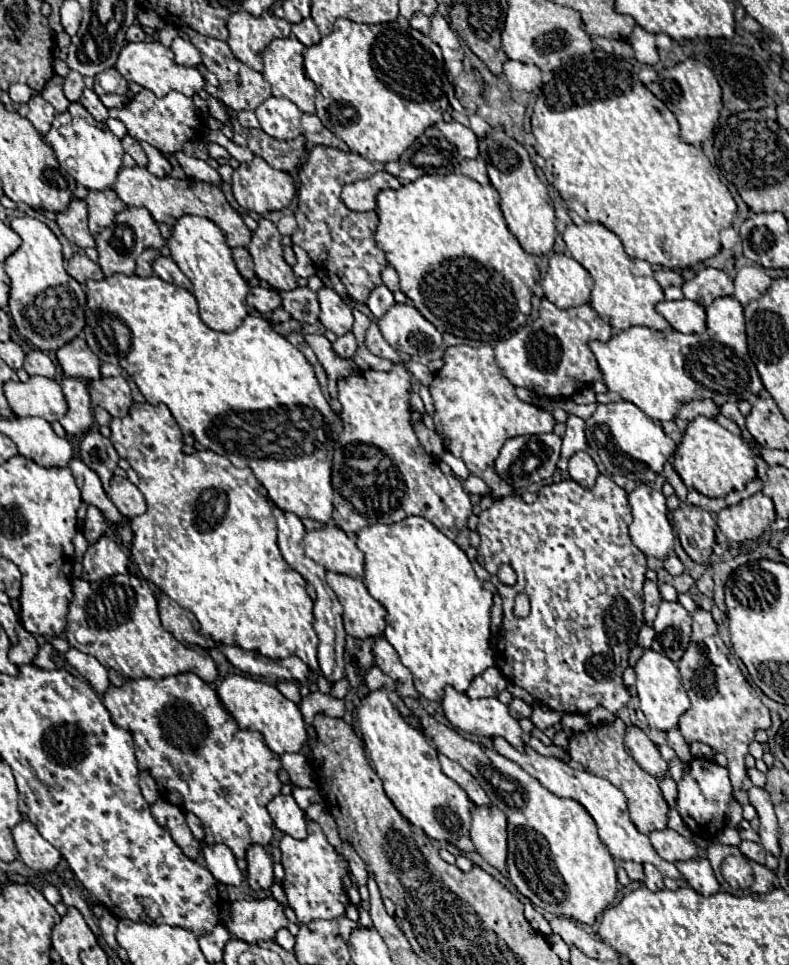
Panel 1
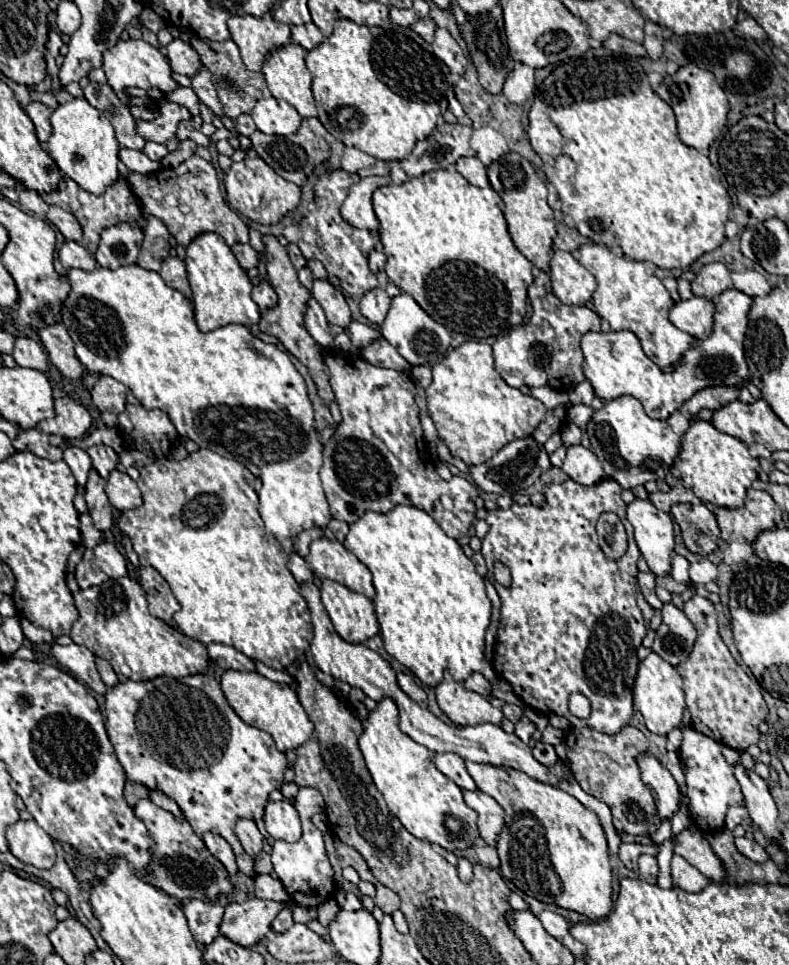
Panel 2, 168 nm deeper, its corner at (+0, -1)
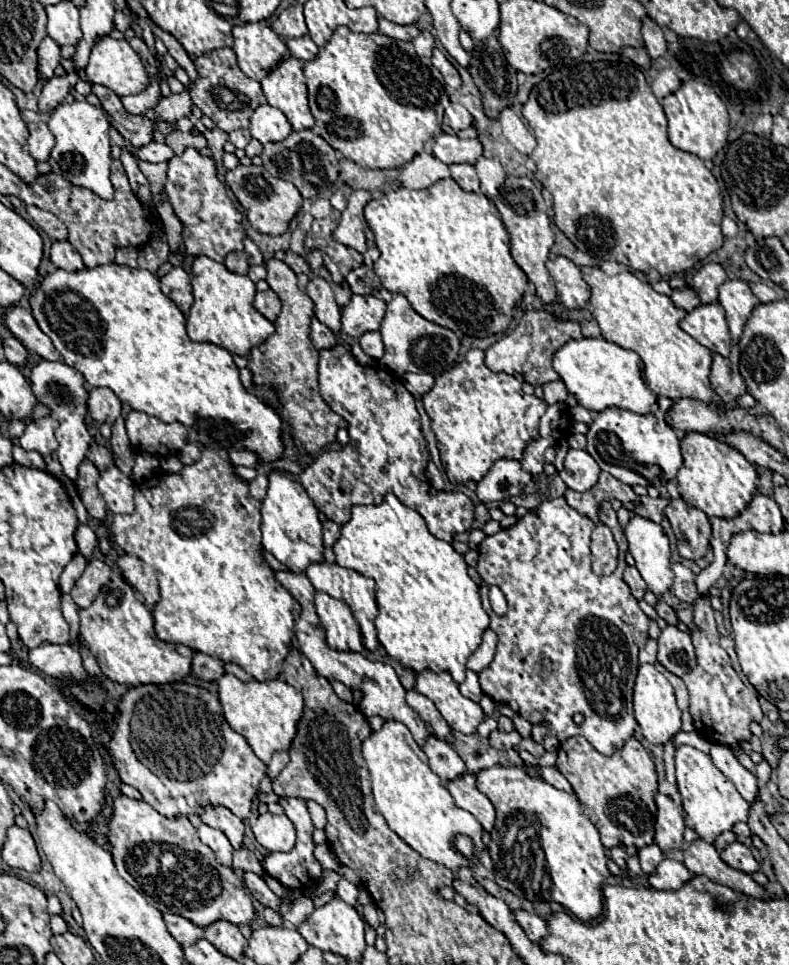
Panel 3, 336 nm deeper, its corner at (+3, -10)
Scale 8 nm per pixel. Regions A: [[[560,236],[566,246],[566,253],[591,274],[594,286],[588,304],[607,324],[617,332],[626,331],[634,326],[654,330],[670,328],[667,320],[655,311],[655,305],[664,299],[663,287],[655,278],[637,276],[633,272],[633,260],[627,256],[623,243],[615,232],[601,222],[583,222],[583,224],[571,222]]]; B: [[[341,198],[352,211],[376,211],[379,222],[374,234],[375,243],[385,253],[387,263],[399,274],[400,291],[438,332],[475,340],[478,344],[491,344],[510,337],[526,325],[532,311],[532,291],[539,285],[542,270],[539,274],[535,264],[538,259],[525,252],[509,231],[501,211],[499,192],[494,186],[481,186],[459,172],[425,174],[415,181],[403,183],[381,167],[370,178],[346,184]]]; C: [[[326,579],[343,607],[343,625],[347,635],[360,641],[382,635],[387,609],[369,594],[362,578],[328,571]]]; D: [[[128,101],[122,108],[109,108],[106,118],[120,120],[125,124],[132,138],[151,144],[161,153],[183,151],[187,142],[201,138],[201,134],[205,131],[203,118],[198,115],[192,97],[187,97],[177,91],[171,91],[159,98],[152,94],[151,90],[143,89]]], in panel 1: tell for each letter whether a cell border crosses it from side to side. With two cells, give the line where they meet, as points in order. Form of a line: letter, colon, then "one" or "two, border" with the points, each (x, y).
A: one
B: two, border (404, 183), (398, 188), (383, 189), (376, 196), (376, 210)
C: one
D: one

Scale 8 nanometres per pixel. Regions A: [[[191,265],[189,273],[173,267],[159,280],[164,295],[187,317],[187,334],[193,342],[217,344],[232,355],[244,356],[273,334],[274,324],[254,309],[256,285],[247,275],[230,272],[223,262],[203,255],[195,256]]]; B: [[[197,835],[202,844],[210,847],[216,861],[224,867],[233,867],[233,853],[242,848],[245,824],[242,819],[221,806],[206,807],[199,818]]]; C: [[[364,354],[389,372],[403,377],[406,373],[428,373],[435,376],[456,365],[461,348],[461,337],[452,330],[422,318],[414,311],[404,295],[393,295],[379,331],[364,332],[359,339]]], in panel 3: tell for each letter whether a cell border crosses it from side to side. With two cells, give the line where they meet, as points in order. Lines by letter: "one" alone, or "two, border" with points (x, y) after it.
A: two, border (189, 273), (193, 302), (187, 316)
B: two, border (200, 823), (203, 822), (216, 827), (235, 849)
C: two, border (379, 330), (380, 339), (383, 344), (383, 354), (377, 361)

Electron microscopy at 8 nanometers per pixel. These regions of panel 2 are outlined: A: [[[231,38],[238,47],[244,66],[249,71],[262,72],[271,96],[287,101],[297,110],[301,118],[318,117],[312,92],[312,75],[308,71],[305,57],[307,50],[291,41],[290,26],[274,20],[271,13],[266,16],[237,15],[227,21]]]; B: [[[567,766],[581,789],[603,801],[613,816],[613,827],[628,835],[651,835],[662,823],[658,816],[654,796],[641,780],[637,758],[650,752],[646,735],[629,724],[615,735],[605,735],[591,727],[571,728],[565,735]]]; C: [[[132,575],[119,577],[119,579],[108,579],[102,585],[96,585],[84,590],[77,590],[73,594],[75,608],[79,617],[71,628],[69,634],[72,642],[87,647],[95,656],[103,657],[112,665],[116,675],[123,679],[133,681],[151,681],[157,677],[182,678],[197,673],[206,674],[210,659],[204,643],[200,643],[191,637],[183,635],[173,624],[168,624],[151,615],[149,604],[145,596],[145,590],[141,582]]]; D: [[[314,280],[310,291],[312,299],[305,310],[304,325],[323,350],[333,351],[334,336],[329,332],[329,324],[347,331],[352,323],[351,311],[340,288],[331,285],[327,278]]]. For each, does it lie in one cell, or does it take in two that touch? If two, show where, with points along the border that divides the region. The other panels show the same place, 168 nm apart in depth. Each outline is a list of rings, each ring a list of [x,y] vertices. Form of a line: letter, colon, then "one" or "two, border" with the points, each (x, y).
A: two, border (292, 42), (275, 50), (262, 64), (262, 71)
B: one
C: one
D: two, border (312, 298), (323, 311), (329, 323)

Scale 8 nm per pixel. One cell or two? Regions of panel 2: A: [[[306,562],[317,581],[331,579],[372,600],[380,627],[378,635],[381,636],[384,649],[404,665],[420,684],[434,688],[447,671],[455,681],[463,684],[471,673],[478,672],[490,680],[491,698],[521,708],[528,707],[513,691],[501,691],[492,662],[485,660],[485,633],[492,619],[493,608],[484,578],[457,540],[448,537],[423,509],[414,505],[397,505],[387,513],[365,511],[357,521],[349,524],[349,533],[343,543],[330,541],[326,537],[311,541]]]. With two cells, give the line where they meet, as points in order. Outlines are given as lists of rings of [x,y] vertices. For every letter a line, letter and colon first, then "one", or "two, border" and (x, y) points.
A: two, border (341, 543), (370, 572), (375, 592), (373, 600)

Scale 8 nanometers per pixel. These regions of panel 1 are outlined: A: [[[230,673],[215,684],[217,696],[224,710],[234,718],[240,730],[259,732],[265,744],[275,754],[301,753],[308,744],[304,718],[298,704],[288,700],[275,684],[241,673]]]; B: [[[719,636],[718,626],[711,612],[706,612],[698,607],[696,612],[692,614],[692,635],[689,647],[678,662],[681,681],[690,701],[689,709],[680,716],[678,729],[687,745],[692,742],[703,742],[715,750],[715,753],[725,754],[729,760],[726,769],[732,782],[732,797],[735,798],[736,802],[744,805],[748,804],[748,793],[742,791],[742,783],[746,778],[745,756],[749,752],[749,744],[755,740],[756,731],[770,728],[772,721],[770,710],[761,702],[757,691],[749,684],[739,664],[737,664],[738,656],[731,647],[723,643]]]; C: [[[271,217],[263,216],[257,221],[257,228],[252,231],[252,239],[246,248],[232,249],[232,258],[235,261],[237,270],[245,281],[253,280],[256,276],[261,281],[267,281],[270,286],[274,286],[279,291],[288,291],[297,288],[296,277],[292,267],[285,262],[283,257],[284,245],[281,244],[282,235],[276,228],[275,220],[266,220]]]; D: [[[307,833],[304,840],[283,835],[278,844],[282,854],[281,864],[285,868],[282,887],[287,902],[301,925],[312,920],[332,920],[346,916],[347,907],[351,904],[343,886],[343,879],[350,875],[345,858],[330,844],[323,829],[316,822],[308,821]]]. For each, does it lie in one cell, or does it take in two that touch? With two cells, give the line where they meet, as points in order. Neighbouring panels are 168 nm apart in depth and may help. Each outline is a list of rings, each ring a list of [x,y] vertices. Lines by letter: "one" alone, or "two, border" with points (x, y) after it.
A: one
B: one
C: two, border (247, 247), (246, 250), (250, 254), (256, 275)
D: one

